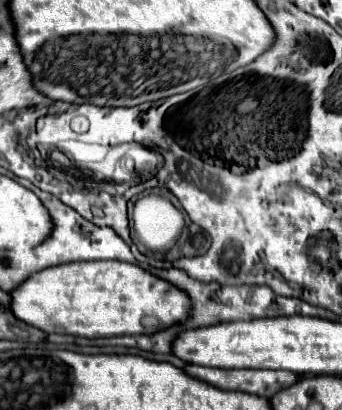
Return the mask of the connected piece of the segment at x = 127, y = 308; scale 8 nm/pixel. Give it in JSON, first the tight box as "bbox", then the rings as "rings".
{"bbox":[12,261,192,337],"rings":[[[76,261],[68,265],[56,265],[32,273],[24,283],[20,283],[12,293],[14,315],[44,331],[44,333],[70,333],[76,337],[114,337],[114,335],[150,335],[182,321],[192,307],[188,295],[168,281],[156,279],[148,271],[122,261]]]}

